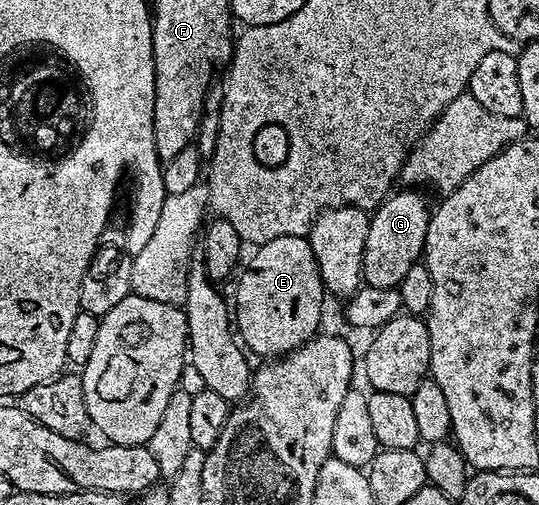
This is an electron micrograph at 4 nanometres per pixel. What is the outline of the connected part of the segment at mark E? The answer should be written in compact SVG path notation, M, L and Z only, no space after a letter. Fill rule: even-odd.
M303 235L274 237L274 241L261 243L253 251L256 252L248 268L246 263L239 272L236 303L234 299L234 327L243 346L253 356L287 355L321 330L320 318L324 315L326 292L318 261Z

